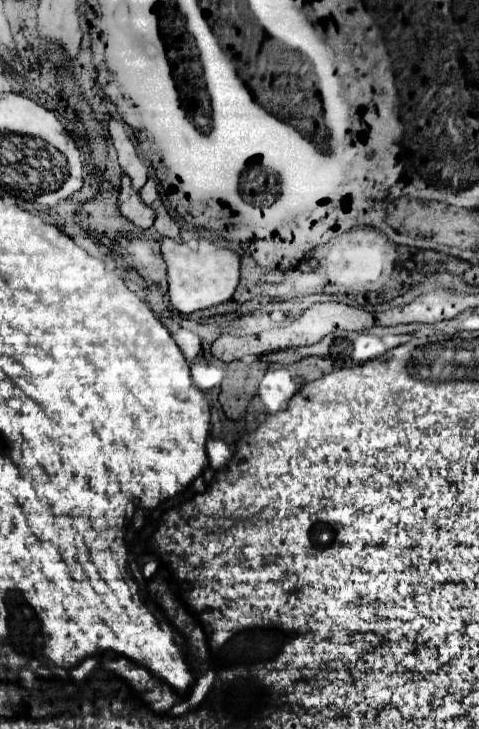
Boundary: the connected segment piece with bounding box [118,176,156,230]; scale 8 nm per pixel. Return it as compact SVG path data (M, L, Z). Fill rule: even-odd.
M124 176L122 184L120 184L120 196L118 196L118 208L120 214L124 218L128 218L130 222L134 222L138 228L150 228L154 224L156 212L152 208L148 208L136 190L130 188L130 178Z

